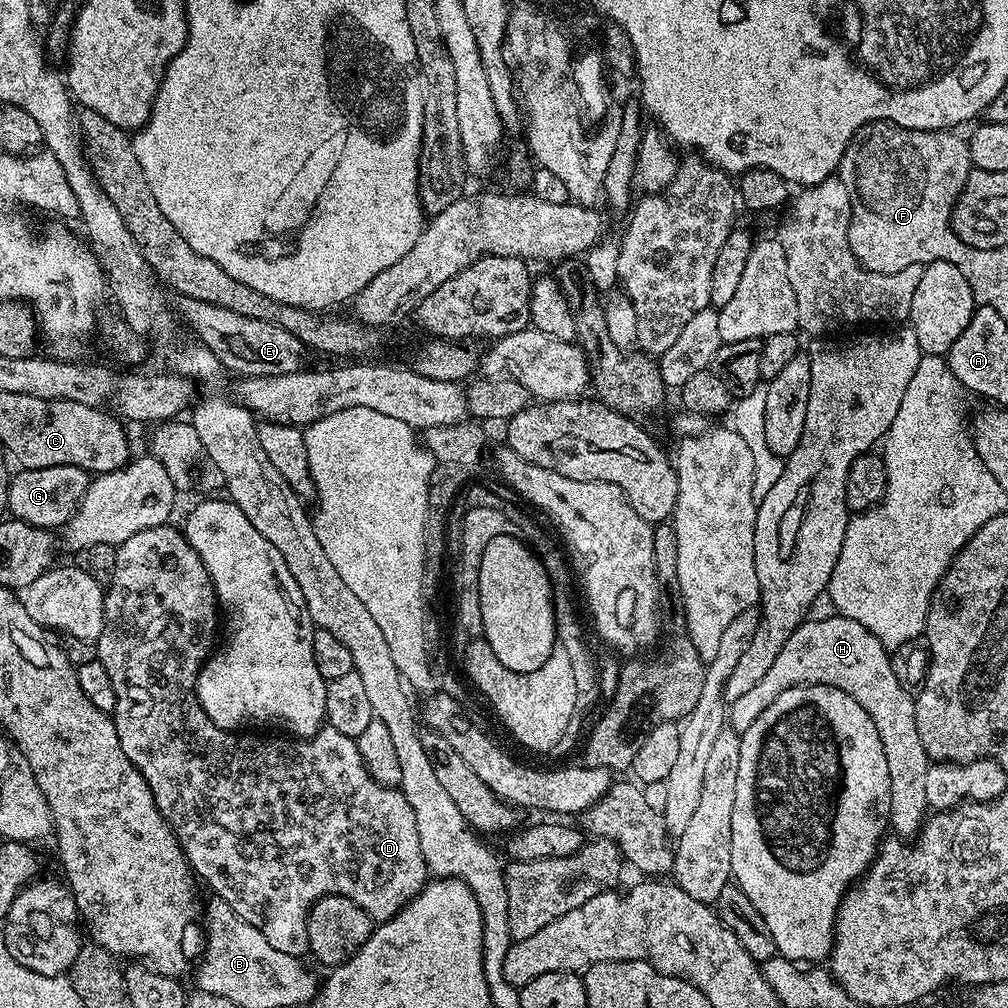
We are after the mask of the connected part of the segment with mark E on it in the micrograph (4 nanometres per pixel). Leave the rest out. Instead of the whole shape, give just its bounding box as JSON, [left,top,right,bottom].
[170,292,305,377]

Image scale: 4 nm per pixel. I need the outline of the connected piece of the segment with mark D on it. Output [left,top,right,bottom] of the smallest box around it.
[94,523,430,957]

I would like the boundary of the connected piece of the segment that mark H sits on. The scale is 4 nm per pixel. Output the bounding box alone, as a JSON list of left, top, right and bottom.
[726,614,930,838]

